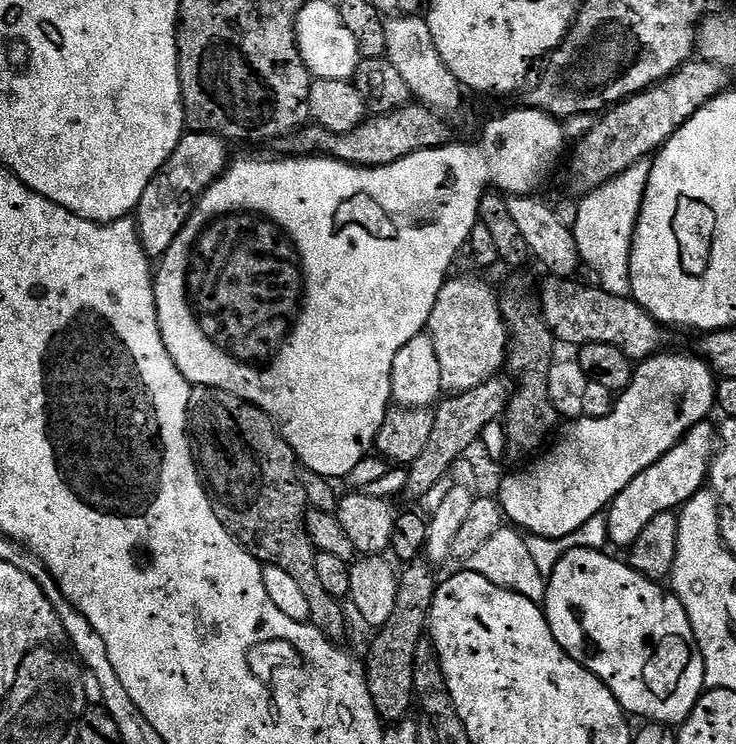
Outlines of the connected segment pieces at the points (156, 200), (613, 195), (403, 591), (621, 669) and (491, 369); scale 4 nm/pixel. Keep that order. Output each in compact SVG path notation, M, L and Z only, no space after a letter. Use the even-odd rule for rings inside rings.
M185 131L184 136L174 146L174 154L166 158L162 170L154 174L150 186L142 190L142 198L138 202L134 219L144 253L150 258L163 258L166 250L174 246L174 238L182 234L190 214L195 210L202 195L230 163L229 145L218 136L205 132Z
M641 162L630 166L618 178L606 182L589 196L583 197L576 208L576 224L571 225L581 261L592 267L595 283L610 294L631 297L630 250L638 214L646 194L646 182L650 178L651 163Z
M427 559L413 560L408 568L399 573L397 597L394 612L384 627L375 633L372 645L368 648L368 660L363 661L364 677L368 683L371 701L381 721L388 724L399 723L405 719L415 703L414 662L418 646L429 631L428 615L432 613L434 594L438 587L437 569Z
M575 548L570 550L554 566L552 575L547 577L547 592L542 603L545 616L548 618L548 625L554 634L554 638L564 647L568 656L573 656L586 670L590 670L597 678L604 683L614 694L614 698L624 707L625 713L629 717L641 716L639 719L653 724L666 724L669 726L679 726L688 719L690 713L702 693L704 686L704 659L700 653L698 642L694 638L694 630L690 626L690 618L682 606L682 602L676 597L675 592L668 590L663 592L661 585L654 580L647 580L642 574L638 574L623 559L615 560L612 556L607 556L607 551L599 548Z
M468 276L445 280L442 290L438 290L426 332L438 353L445 393L455 394L482 386L499 373L496 372L499 368L505 367L510 333L500 309L500 296L492 293L491 286L480 280L471 280Z

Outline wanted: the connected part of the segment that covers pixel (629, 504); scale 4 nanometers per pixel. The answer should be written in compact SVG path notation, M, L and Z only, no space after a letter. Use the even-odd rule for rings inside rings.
M708 422L696 424L666 455L642 470L642 474L638 474L626 490L616 495L606 512L608 539L613 545L617 544L621 550L631 548L638 534L642 534L642 529L654 517L683 508L690 497L702 491L710 476L714 441L718 436L717 429L710 425Z

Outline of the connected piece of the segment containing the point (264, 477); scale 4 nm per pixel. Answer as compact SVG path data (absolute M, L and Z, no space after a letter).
M196 386L192 389L192 397L188 403L188 430L200 479L222 526L255 560L265 566L282 566L286 574L291 574L294 582L298 582L302 594L306 594L306 602L310 606L308 620L330 639L343 641L344 631L348 628L348 620L344 617L345 605L326 594L322 578L318 578L317 550L304 525L304 516L310 511L310 507L302 479L302 465L296 458L295 450L284 441L276 421L258 406L226 390Z

